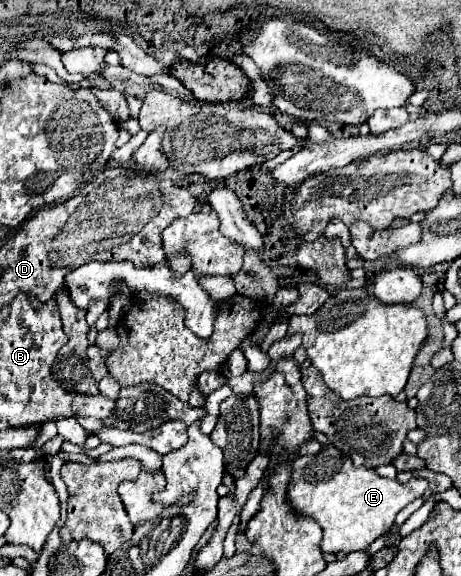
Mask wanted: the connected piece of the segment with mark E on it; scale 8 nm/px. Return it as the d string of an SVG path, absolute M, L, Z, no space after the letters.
M325 447L317 455L303 455L293 463L289 483L289 503L301 511L299 515L315 519L323 527L323 553L351 553L367 549L375 539L385 535L396 515L427 491L427 479L413 477L407 483L379 476L375 469L353 467L353 461L339 449Z

